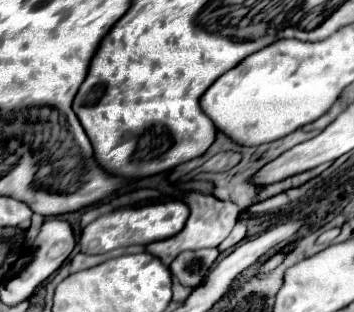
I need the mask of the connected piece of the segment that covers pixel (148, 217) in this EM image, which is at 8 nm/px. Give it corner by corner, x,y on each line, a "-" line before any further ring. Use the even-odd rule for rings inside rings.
181,200
120,208
105,216
99,216
89,226
85,226
81,232
81,238
79,238
79,248
83,254
105,254
109,250
125,248
125,246
133,246
133,244
151,244
151,242
165,240
165,238
171,238
177,232
181,232
187,218
189,218
189,208

